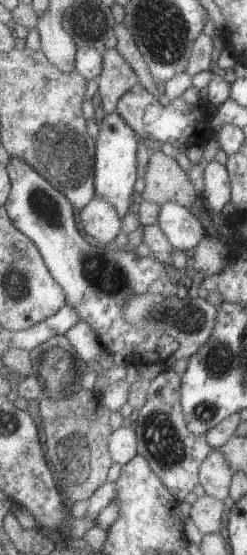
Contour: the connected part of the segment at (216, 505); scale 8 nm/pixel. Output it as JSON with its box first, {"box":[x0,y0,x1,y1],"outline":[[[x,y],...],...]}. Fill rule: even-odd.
{"box":[189,494,228,535],"outline":[[[204,494],[201,497],[196,497],[191,504],[189,518],[202,535],[216,533],[220,528],[222,511],[227,510],[227,507],[228,502]]]}

